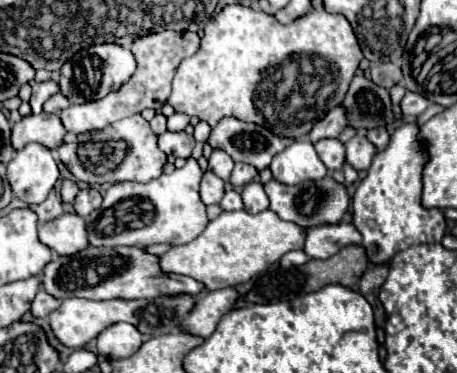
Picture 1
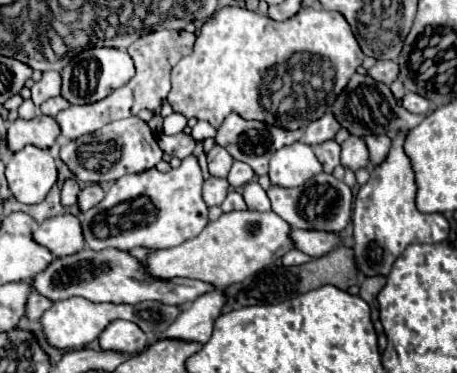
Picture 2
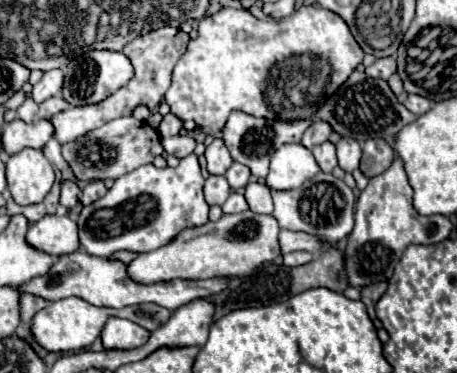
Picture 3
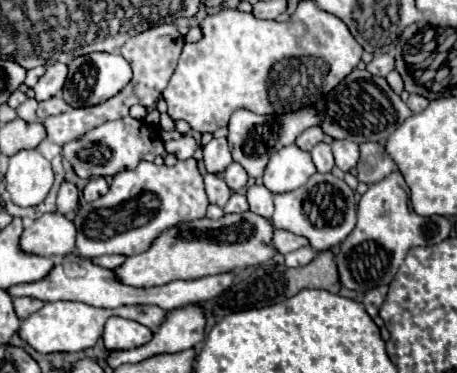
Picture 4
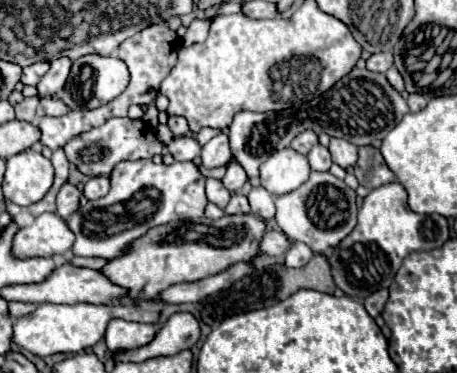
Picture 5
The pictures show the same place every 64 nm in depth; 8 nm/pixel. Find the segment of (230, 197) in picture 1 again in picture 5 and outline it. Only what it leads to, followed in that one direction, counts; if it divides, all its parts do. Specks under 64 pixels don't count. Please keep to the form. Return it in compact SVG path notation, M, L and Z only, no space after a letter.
M232 194L230 204L224 210L226 214L250 214L250 204L244 194Z

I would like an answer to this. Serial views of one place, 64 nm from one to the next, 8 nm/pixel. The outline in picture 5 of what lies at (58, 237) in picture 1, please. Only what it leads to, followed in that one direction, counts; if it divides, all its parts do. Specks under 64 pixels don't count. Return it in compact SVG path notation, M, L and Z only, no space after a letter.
M40 214L32 226L20 228L12 240L14 258L56 256L66 254L74 244L74 236L58 214Z

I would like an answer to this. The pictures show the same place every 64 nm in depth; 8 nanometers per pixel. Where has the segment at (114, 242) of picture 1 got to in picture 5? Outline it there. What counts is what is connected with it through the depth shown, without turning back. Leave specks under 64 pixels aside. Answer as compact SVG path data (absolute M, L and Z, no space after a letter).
M134 160L134 162L120 162L110 174L112 188L104 198L88 200L84 206L80 206L68 220L68 228L74 232L76 240L72 246L74 256L100 256L100 258L114 258L126 252L130 242L134 238L140 238L148 228L168 224L172 220L192 220L204 216L204 208L208 204L208 198L204 194L206 178L200 174L194 162L174 162L170 166L166 164L154 164L152 160Z

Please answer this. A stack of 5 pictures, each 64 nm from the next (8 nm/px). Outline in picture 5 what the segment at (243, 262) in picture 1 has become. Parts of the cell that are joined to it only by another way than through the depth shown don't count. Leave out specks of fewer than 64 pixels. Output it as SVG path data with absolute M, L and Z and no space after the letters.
M252 214L222 216L220 220L196 218L178 220L172 224L150 228L140 240L132 240L122 256L110 258L100 272L112 280L112 284L126 288L130 304L154 304L160 292L180 282L198 282L214 276L236 262L248 262L260 254L258 242L264 234L264 222Z

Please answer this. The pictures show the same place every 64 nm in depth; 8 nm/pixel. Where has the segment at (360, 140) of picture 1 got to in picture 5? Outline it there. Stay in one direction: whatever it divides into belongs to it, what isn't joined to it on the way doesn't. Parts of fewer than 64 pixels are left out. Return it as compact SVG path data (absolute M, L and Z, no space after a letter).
M330 138L330 144L328 144L328 150L330 150L330 156L332 156L332 162L342 166L342 168L348 168L348 166L354 166L356 160L358 160L358 148L348 142L348 140L340 140L340 138Z

